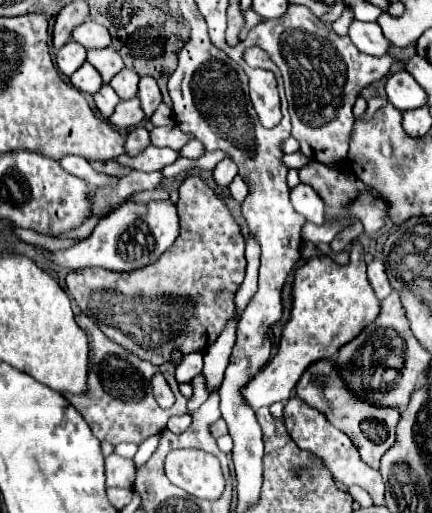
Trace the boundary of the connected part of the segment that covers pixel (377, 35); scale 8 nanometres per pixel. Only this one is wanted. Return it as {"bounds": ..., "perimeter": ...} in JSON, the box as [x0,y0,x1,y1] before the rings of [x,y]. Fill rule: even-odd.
{"bounds":[349,20,389,56],"perimeter":[[[353,20],[349,26],[349,38],[365,54],[373,54],[373,56],[387,54],[389,40],[383,36],[381,26],[377,22]]]}

